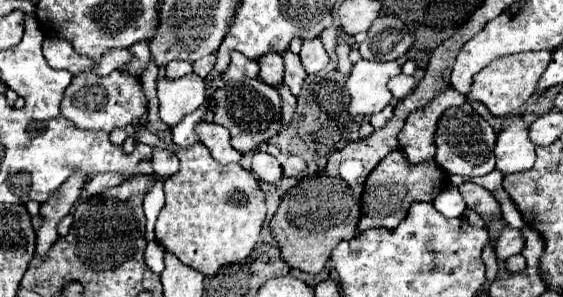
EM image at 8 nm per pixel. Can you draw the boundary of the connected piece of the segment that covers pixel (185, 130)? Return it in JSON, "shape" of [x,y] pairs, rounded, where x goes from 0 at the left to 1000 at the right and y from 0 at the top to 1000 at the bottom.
{"shape":[[[345,374],[337,387],[330,387],[313,428],[306,428],[306,448],[309,448],[309,481],[320,488],[320,495],[334,495],[334,488],[345,488],[352,475],[348,448],[345,448],[345,421],[359,407],[359,374]]]}

